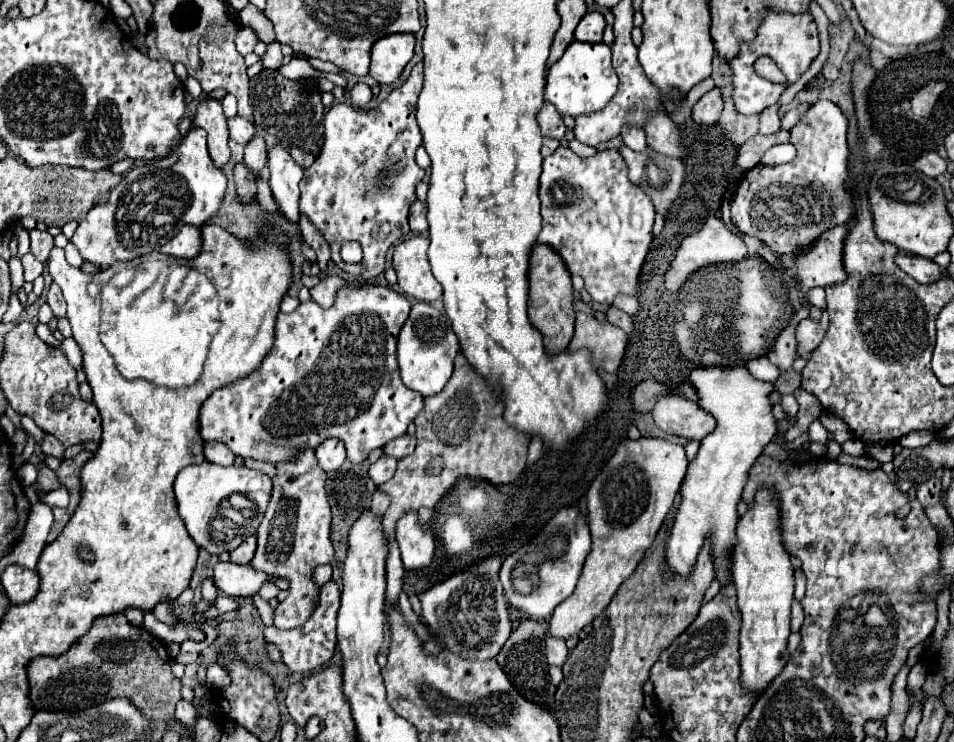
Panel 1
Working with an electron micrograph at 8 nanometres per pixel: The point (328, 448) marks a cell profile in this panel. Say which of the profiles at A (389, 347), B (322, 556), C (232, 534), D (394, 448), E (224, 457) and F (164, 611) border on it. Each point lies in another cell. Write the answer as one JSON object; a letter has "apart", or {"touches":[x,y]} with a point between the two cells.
{"A":{"touches":[339,440]},"B":{"touches":[319,463]},"C":"apart","D":"apart","E":"apart","F":"apart"}

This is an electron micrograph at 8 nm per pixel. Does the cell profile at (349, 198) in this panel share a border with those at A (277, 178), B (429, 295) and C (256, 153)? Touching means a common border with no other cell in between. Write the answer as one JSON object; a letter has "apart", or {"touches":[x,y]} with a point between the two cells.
{"A":{"touches":[300,193]},"B":{"touches":[404,238]},"C":"apart"}

